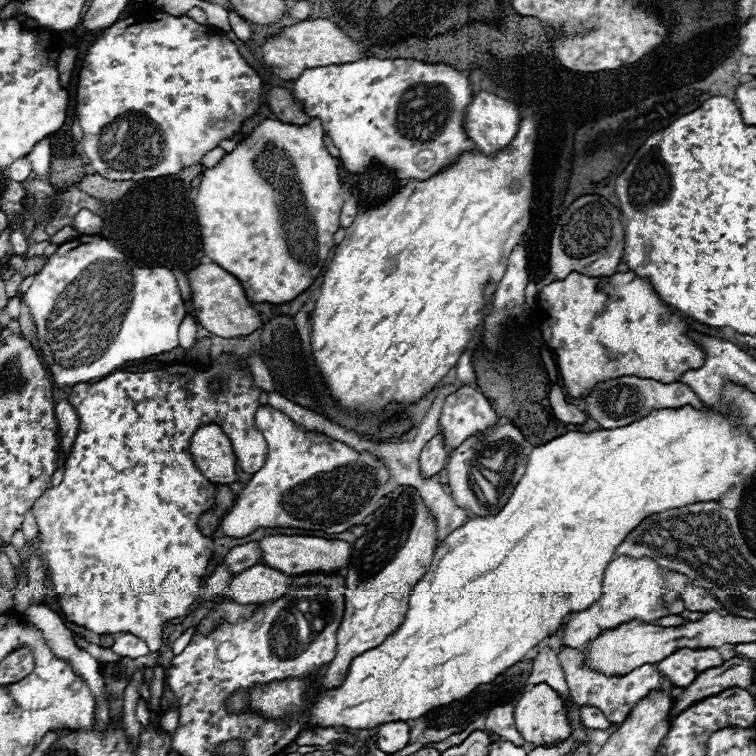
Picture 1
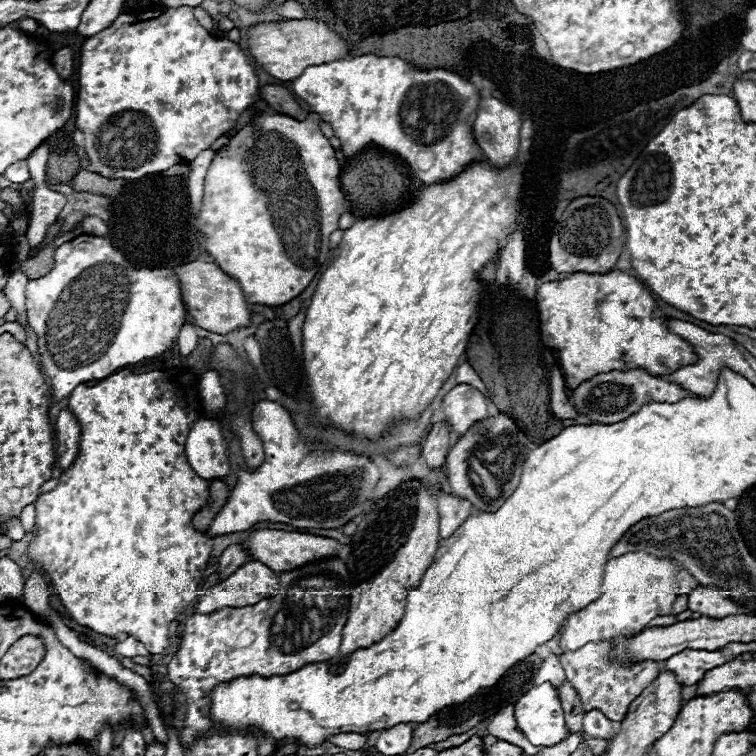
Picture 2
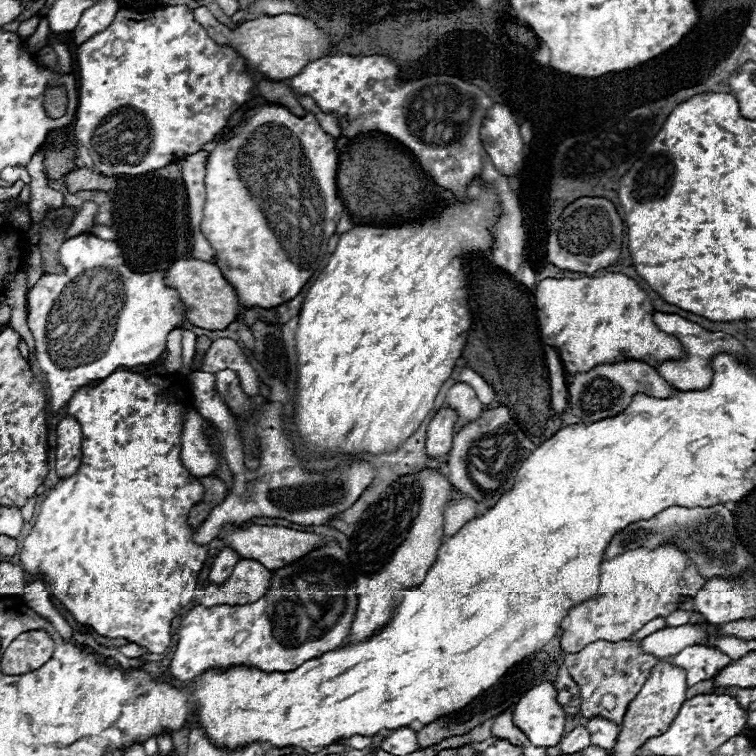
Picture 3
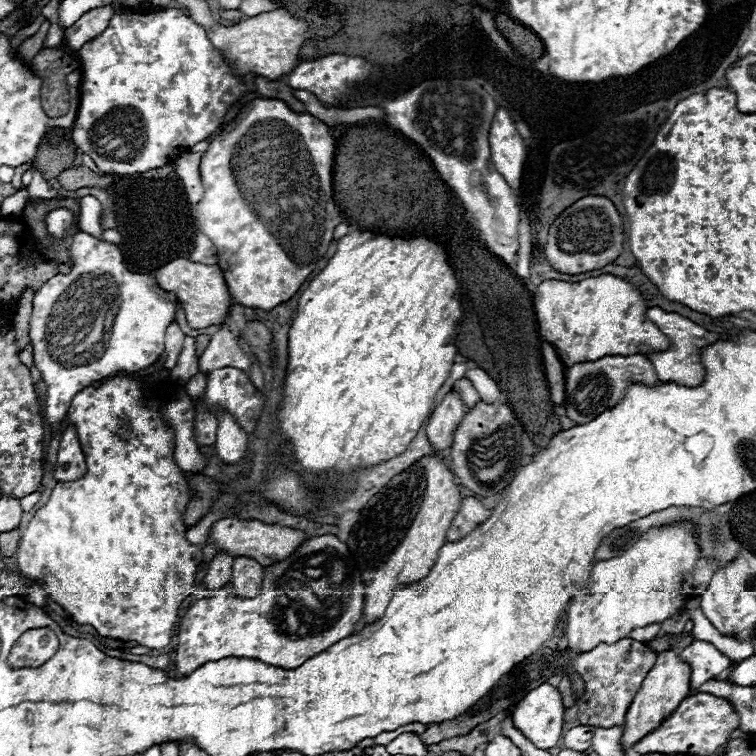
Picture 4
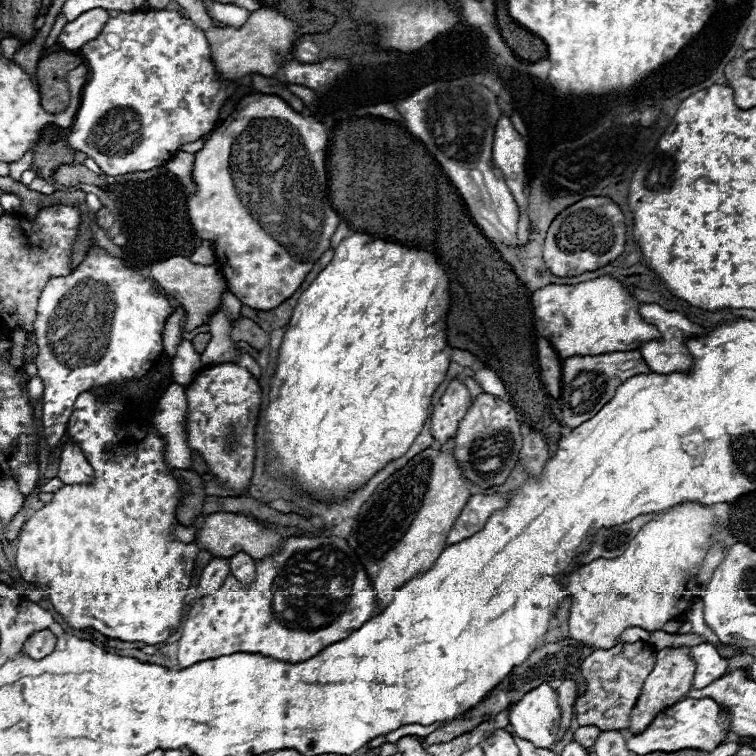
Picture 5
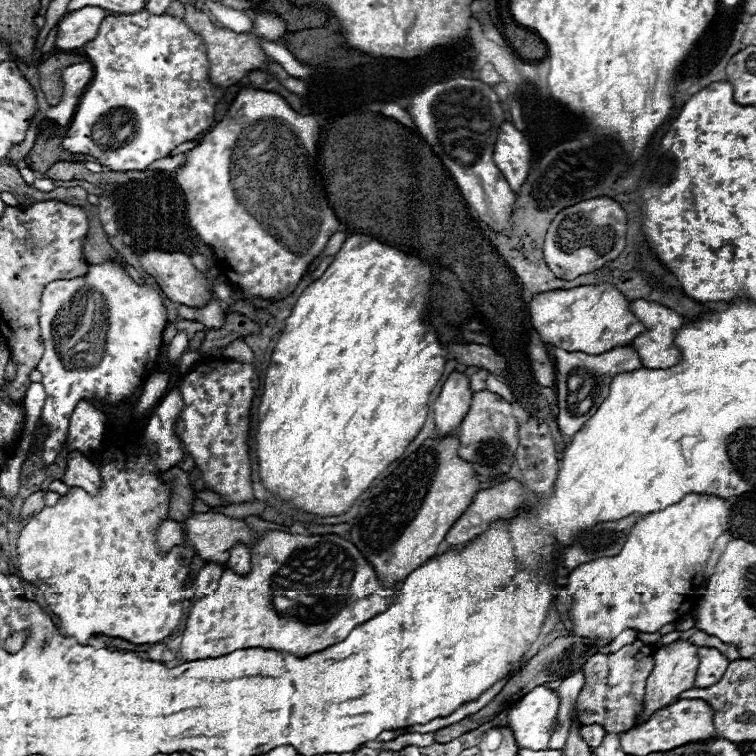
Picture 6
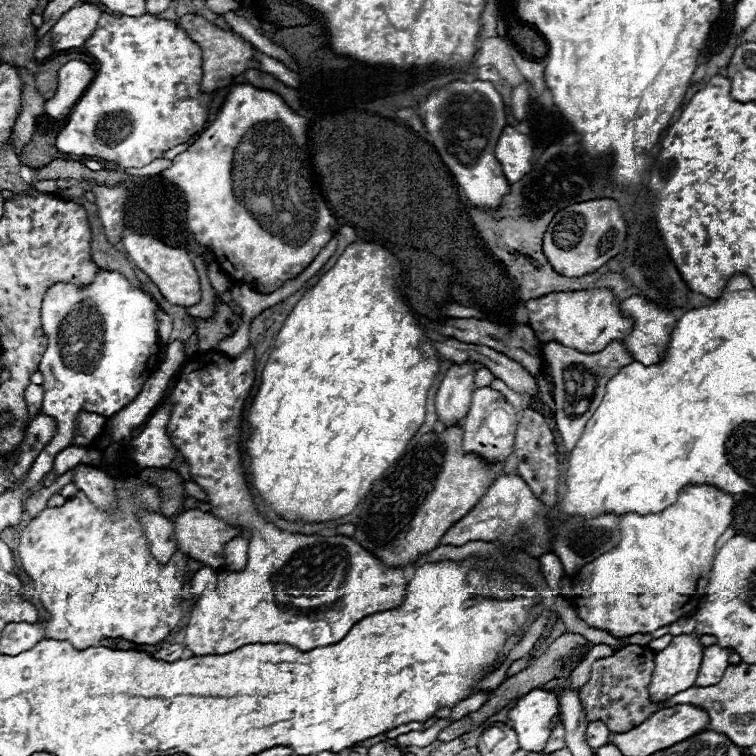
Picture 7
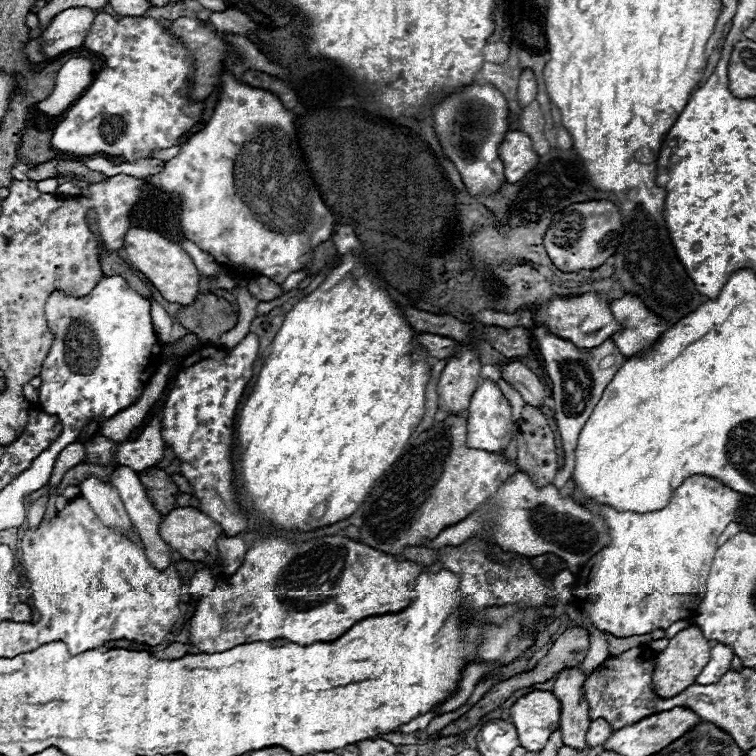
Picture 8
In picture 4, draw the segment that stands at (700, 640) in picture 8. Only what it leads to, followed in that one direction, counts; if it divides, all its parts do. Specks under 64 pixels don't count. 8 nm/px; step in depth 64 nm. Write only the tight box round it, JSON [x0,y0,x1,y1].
[622,650,690,750]

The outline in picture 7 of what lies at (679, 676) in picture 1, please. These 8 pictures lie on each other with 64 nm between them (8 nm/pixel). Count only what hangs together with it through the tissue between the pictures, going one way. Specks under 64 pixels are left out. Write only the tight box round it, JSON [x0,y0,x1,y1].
[696,644,730,684]

